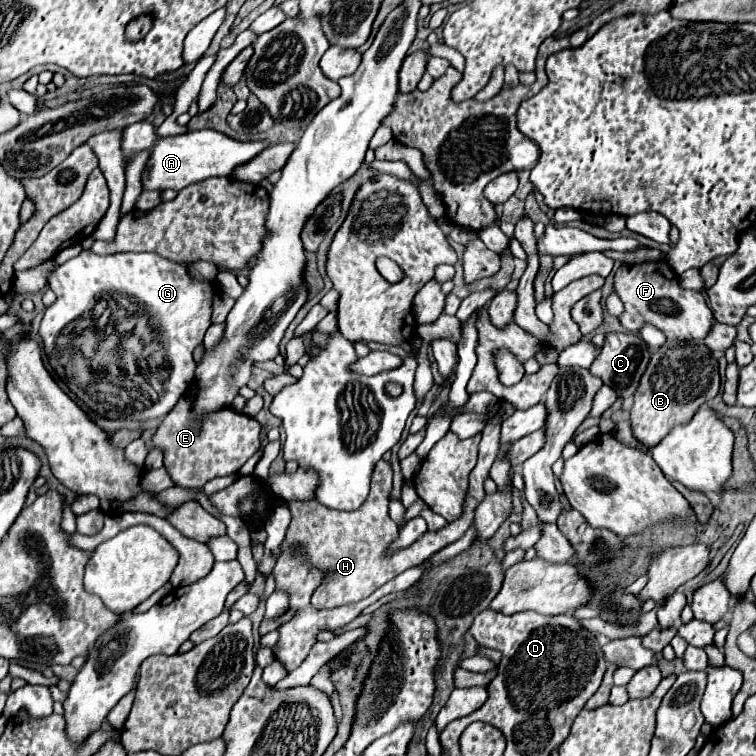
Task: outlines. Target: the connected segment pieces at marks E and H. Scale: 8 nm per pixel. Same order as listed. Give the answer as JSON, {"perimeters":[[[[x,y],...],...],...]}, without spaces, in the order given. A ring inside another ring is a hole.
{"perimeters":[[[[191,384],[185,396],[179,398],[179,404],[175,404],[175,408],[171,408],[171,412],[163,418],[151,440],[153,448],[163,452],[163,464],[171,480],[181,488],[201,488],[217,476],[235,474],[259,450],[261,424],[255,418],[235,412],[233,408],[221,408],[197,418],[197,394],[197,384]]],[[[489,420],[483,429],[483,438],[479,444],[479,460],[469,476],[469,490],[463,504],[463,514],[447,524],[439,532],[425,532],[415,544],[389,552],[391,544],[399,536],[399,526],[389,518],[389,492],[391,492],[391,478],[393,470],[391,464],[385,460],[379,460],[371,478],[371,490],[367,500],[361,504],[355,512],[341,512],[341,510],[329,510],[321,506],[315,500],[297,500],[289,502],[291,522],[285,534],[285,540],[281,544],[281,552],[295,550],[297,556],[301,556],[311,566],[325,572],[323,584],[313,592],[311,604],[315,608],[339,608],[347,604],[355,604],[367,596],[371,596],[377,588],[387,584],[391,578],[399,576],[411,566],[417,566],[431,558],[435,552],[445,548],[447,544],[459,540],[467,528],[473,524],[473,510],[483,502],[483,482],[489,476],[489,470],[495,462],[500,447],[501,420]]]]}

